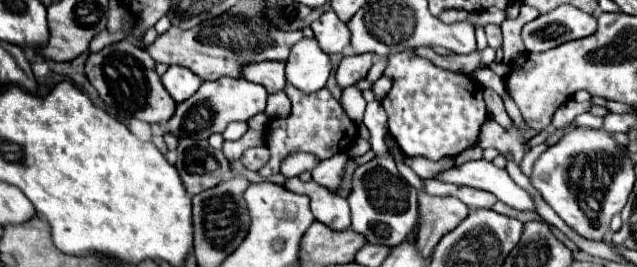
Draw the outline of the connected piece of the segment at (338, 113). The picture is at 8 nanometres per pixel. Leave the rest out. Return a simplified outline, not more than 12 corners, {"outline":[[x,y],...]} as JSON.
{"outline":[[287,84],[287,118],[267,122],[271,152],[263,178],[283,158],[309,152],[327,160],[359,136],[327,88]]}

